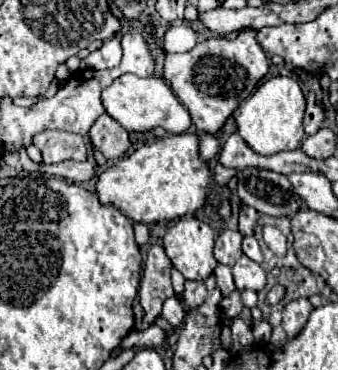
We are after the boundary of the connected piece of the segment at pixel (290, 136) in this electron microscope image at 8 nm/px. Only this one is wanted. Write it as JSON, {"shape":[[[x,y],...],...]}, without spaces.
{"shape":[[[276,76],[268,82],[260,84],[256,92],[242,100],[240,106],[234,112],[238,134],[244,138],[244,142],[256,150],[260,156],[272,156],[282,150],[294,150],[300,146],[300,140],[304,138],[302,128],[302,116],[306,108],[306,98],[302,94],[300,84],[290,76]]]}

